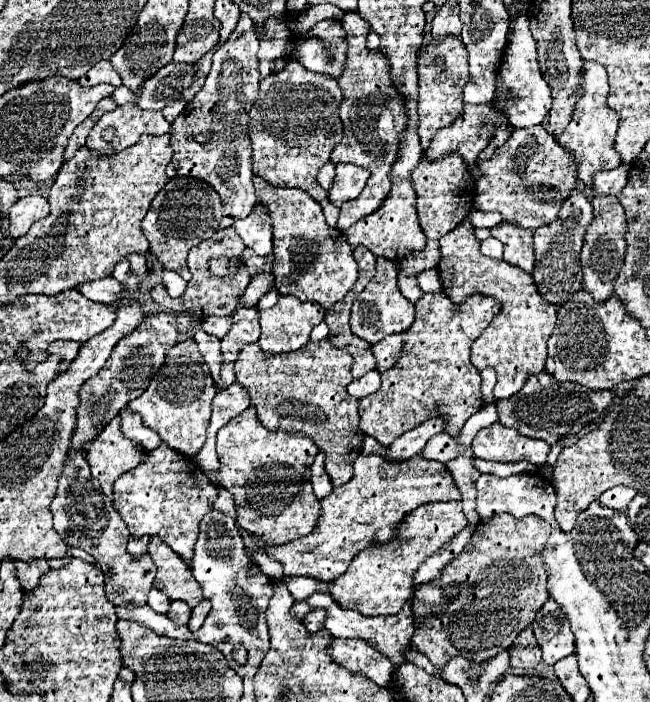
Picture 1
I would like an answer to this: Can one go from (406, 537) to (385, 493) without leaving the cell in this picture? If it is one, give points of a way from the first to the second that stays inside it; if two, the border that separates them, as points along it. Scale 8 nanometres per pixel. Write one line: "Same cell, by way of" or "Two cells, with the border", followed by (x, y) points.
Two cells, with the border (368, 548), (375, 544), (391, 542), (397, 535), (401, 522), (404, 522), (405, 518), (413, 513), (413, 510), (416, 510), (423, 504), (433, 502)

